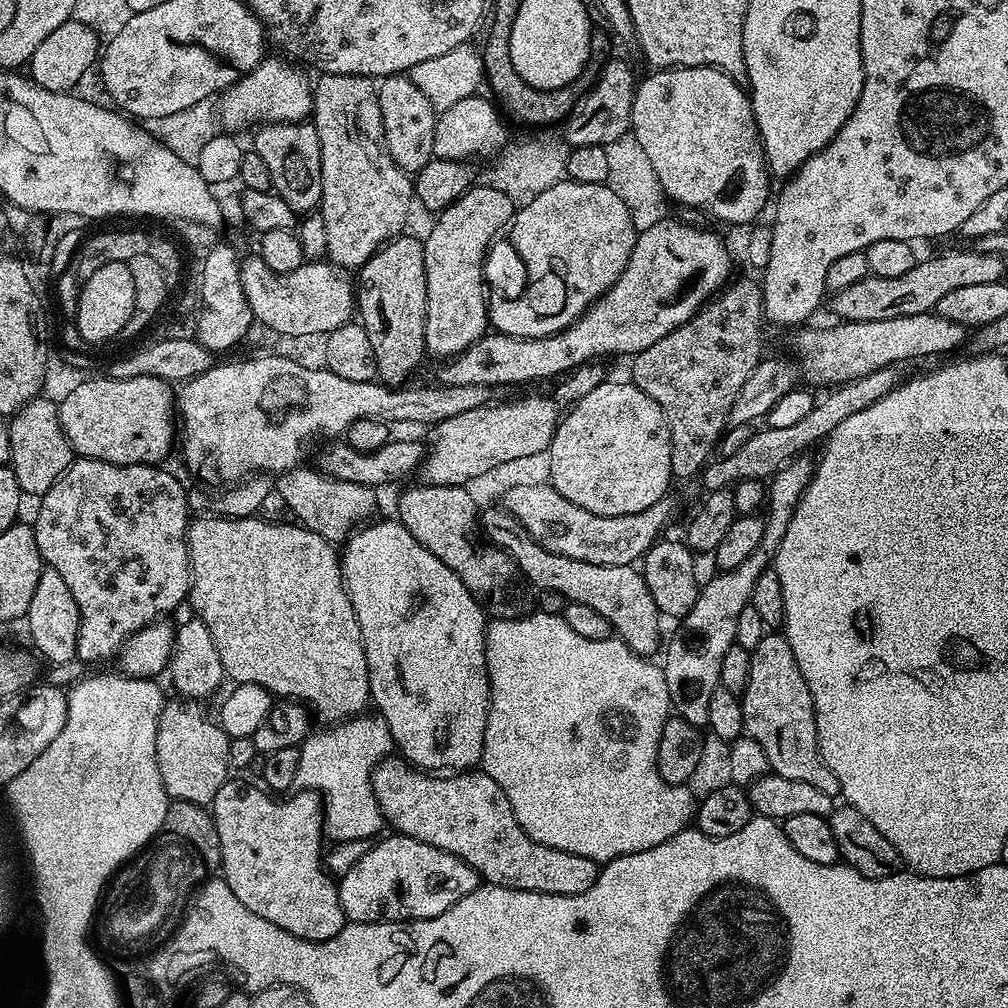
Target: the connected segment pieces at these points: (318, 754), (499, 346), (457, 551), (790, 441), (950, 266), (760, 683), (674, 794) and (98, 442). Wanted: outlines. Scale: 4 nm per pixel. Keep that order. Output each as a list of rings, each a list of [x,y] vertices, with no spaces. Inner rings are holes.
[[[379,714],[368,715],[353,716],[351,720],[341,720],[331,726],[321,727],[321,732],[313,731],[299,745],[300,757],[295,787],[320,793],[324,802],[324,831],[329,841],[341,840],[344,844],[352,844],[355,840],[371,841],[381,835],[380,827],[385,827],[386,824],[384,813],[380,811],[380,803],[372,789],[372,772],[391,753],[388,751],[393,751],[394,745],[390,730],[382,717]]]
[[[665,218],[658,221],[656,225],[650,226],[649,229],[641,231],[634,242],[634,250],[630,254],[630,258],[626,262],[622,274],[614,282],[614,286],[610,290],[603,292],[568,328],[563,328],[561,332],[553,336],[543,336],[542,338],[518,338],[517,336],[507,336],[497,331],[493,331],[491,334],[485,334],[481,336],[479,340],[475,340],[465,352],[460,352],[456,356],[445,359],[443,363],[441,363],[444,365],[440,368],[439,383],[443,385],[443,387],[470,386],[473,384],[474,386],[486,386],[494,390],[496,390],[496,387],[506,384],[528,384],[524,386],[530,386],[533,385],[530,383],[534,380],[550,379],[549,381],[551,381],[553,378],[563,377],[565,374],[571,372],[572,369],[579,368],[582,364],[599,361],[601,359],[599,356],[612,356],[617,352],[620,356],[631,358],[635,356],[636,353],[646,350],[646,346],[654,346],[654,342],[658,342],[658,338],[666,338],[666,334],[670,334],[670,330],[678,330],[678,326],[682,326],[687,322],[702,305],[707,304],[721,288],[729,283],[730,277],[733,275],[733,273],[731,274],[732,256],[728,253],[727,246],[724,245],[714,233],[707,232],[706,229],[700,227],[701,226],[697,226],[696,224],[685,224],[683,219],[680,218],[676,218],[676,220]]]
[[[417,484],[417,488],[408,488],[400,496],[400,505],[395,512],[400,524],[406,526],[406,530],[410,530],[410,534],[414,534],[414,538],[418,538],[418,542],[422,542],[422,546],[434,554],[434,558],[445,562],[446,566],[458,573],[468,589],[476,588],[478,578],[488,578],[490,570],[498,568],[501,549],[487,543],[475,544],[476,532],[478,536],[475,498],[468,493],[467,487],[458,484]]]
[[[896,366],[874,370],[870,374],[860,376],[856,380],[849,380],[831,389],[829,396],[820,396],[816,404],[802,418],[802,422],[797,422],[794,426],[785,426],[774,430],[767,426],[760,426],[755,429],[753,436],[730,457],[719,457],[713,459],[711,463],[703,469],[702,481],[705,489],[713,492],[719,488],[726,488],[735,485],[737,480],[763,480],[775,476],[778,469],[784,467],[790,460],[795,460],[797,456],[807,453],[811,444],[819,445],[828,439],[828,436],[842,423],[850,414],[858,414],[858,410],[866,410],[878,398],[882,398],[887,392],[892,392],[896,385],[901,383],[901,369]]]
[[[969,250],[969,252],[944,252],[941,256],[921,259],[902,278],[882,278],[868,275],[854,286],[835,293],[831,297],[832,308],[839,319],[854,324],[882,322],[886,318],[902,318],[906,314],[922,314],[935,309],[942,297],[962,286],[979,286],[986,282],[998,282],[1005,277],[1006,261],[1000,256]]]
[[[765,634],[751,654],[750,682],[746,682],[746,690],[742,693],[745,733],[766,750],[769,769],[775,775],[806,782],[822,790],[822,794],[839,797],[838,778],[830,774],[816,741],[816,711],[810,686],[806,686],[806,678],[802,678],[802,670],[798,670],[790,642],[783,634]]]
[[[539,610],[533,612],[533,616],[508,616],[505,620],[494,620],[494,618],[488,620],[486,666],[490,685],[490,703],[480,759],[482,771],[490,778],[494,778],[498,786],[502,786],[502,794],[506,794],[510,802],[510,810],[514,810],[514,818],[518,818],[518,826],[522,826],[526,835],[542,846],[550,846],[566,854],[578,854],[603,866],[614,858],[645,852],[666,842],[673,833],[671,824],[675,822],[676,816],[683,814],[692,792],[691,787],[666,783],[662,774],[658,774],[656,769],[658,742],[673,711],[670,694],[666,690],[663,667],[649,657],[640,656],[634,650],[630,650],[630,646],[626,646],[619,638],[594,642],[591,638],[582,638],[574,634],[574,630],[566,626],[563,615],[555,616]]]
[[[107,374],[74,385],[58,404],[62,430],[73,453],[111,464],[164,462],[172,448],[172,420],[174,424],[174,392],[168,388],[169,381],[158,378],[115,380]]]

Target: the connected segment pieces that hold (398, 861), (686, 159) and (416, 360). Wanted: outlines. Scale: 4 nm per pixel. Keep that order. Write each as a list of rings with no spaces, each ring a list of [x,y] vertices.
[[[391,835],[377,839],[373,848],[362,853],[348,873],[339,877],[340,905],[349,921],[378,924],[429,920],[480,887],[480,873],[462,858],[409,836]]]
[[[661,68],[649,71],[649,73],[645,80],[643,77],[636,85],[630,132],[636,136],[639,145],[650,158],[650,163],[654,166],[654,172],[658,176],[665,197],[669,201],[677,200],[684,208],[695,208],[697,213],[709,212],[714,219],[725,220],[728,224],[749,223],[748,225],[751,225],[753,223],[751,220],[763,210],[764,203],[768,200],[770,173],[764,157],[764,143],[760,140],[760,131],[756,125],[749,93],[741,85],[735,84],[725,72],[719,72],[716,68]]]
[[[401,234],[393,236],[388,243],[370,257],[358,269],[358,291],[355,293],[358,305],[358,322],[366,330],[374,349],[376,375],[379,383],[389,386],[404,386],[409,383],[412,371],[426,357],[424,339],[426,338],[426,254],[424,241],[418,235]]]

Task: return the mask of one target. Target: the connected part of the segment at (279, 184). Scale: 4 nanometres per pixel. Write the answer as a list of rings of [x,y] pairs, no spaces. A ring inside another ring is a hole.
[[[264,122],[255,132],[251,147],[270,169],[272,191],[297,214],[313,211],[322,194],[322,154],[316,125],[311,122]]]

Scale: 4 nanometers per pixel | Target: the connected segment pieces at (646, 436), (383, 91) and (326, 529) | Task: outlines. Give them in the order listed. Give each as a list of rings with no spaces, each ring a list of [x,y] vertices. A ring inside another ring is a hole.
[[[631,382],[600,384],[590,390],[586,398],[577,400],[567,409],[556,426],[556,433],[546,453],[547,460],[547,479],[552,487],[562,494],[562,498],[570,498],[574,506],[590,510],[590,514],[638,514],[638,510],[646,510],[654,506],[658,498],[669,495],[668,483],[674,480],[670,466],[670,430],[664,412],[654,398],[638,390]]]
[[[411,75],[385,76],[379,81],[376,93],[378,106],[382,110],[382,126],[384,127],[384,145],[394,158],[394,162],[403,172],[415,174],[425,171],[434,157],[434,126],[437,111],[432,107],[430,98],[414,86]]]
[[[305,466],[294,467],[279,473],[274,480],[274,488],[281,494],[287,506],[287,511],[303,526],[318,533],[333,544],[346,540],[354,525],[363,523],[376,510],[377,492],[371,485],[346,482],[335,479],[326,472]]]

